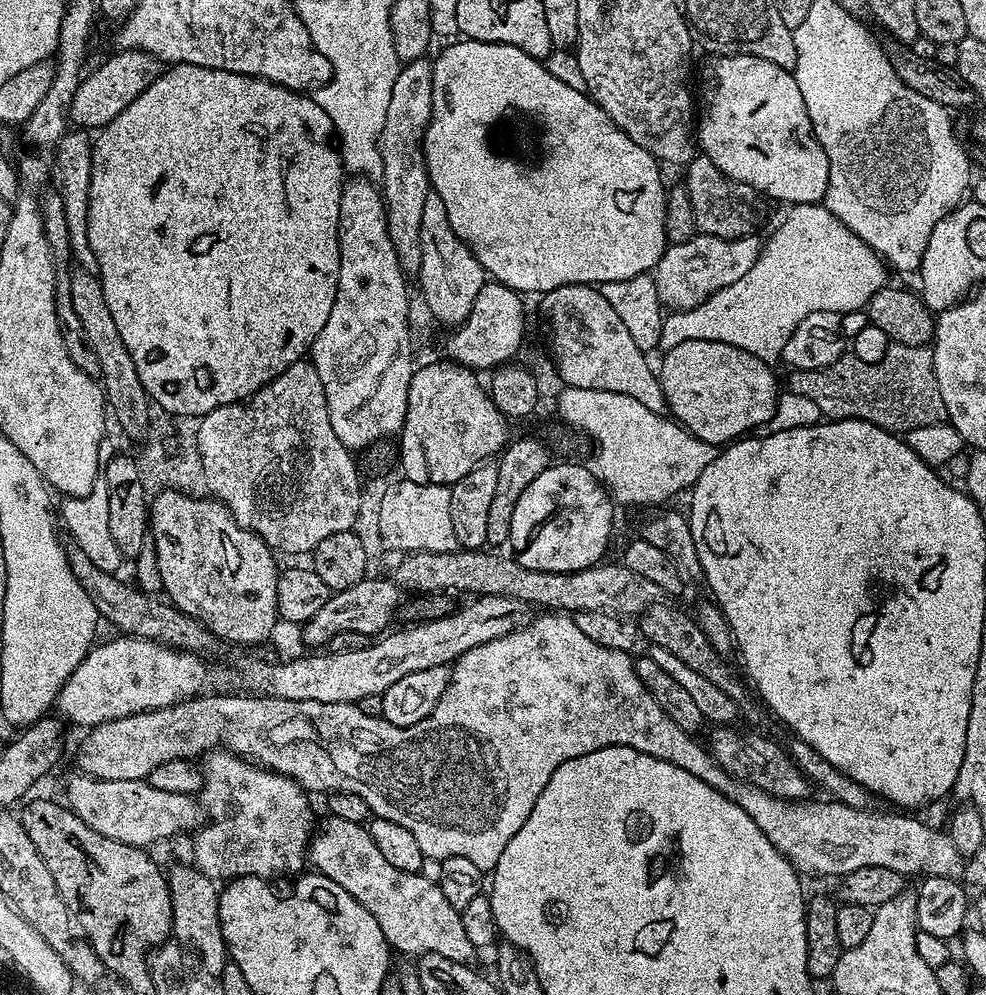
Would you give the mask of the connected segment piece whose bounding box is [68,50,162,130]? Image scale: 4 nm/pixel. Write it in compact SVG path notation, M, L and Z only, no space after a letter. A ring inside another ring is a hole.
M120 50L117 53L117 56L110 57L105 64L98 65L89 76L87 73L72 96L68 114L77 129L104 128L111 120L118 118L118 114L122 114L122 110L126 110L126 106L130 106L130 102L134 102L134 98L138 98L138 94L142 94L142 90L146 90L146 86L150 86L150 82L154 82L162 71L161 61L148 52Z

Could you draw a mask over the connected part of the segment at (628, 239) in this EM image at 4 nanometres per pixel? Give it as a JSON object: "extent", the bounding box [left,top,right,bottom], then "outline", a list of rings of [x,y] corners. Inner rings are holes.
{"extent":[424,38,668,294],"outline":[[[467,38],[457,39],[449,48],[441,50],[432,60],[432,77],[434,78],[434,90],[432,91],[432,113],[430,114],[430,122],[428,129],[424,135],[424,161],[428,167],[428,182],[431,191],[437,192],[442,198],[442,202],[446,202],[446,210],[450,214],[450,226],[454,226],[454,230],[458,234],[458,238],[462,238],[468,243],[473,254],[478,258],[478,262],[484,268],[485,273],[495,283],[505,284],[507,288],[512,288],[515,292],[527,294],[527,292],[536,292],[543,294],[554,290],[556,287],[566,286],[567,284],[588,284],[599,286],[606,282],[618,282],[619,280],[629,280],[635,276],[643,276],[651,273],[656,267],[656,263],[662,258],[664,249],[668,244],[666,230],[664,229],[664,219],[666,218],[668,193],[659,178],[659,161],[651,154],[650,150],[642,150],[642,146],[638,146],[638,142],[631,140],[624,131],[612,119],[610,114],[606,114],[606,110],[602,110],[602,106],[598,106],[595,100],[588,95],[587,91],[579,92],[574,90],[574,86],[566,86],[566,82],[561,82],[558,78],[554,78],[554,74],[550,74],[547,63],[536,60],[530,54],[526,54],[522,50],[518,50],[514,46],[506,46],[505,44],[487,44],[481,40],[470,40]]]}

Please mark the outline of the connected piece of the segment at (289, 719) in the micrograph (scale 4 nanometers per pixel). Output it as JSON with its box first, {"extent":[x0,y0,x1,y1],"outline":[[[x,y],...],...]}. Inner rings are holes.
{"extent":[75,610,962,878],"outline":[[[555,610],[544,615],[548,616],[536,616],[533,620],[531,617],[523,628],[515,628],[502,638],[494,638],[494,642],[474,646],[472,650],[466,650],[464,654],[457,657],[451,665],[446,690],[442,694],[442,698],[438,698],[438,706],[434,706],[432,713],[426,718],[422,718],[422,722],[418,722],[414,726],[405,728],[394,726],[379,716],[362,714],[359,703],[302,702],[301,700],[283,700],[259,694],[209,694],[198,696],[195,700],[184,700],[180,704],[172,704],[168,708],[130,714],[126,718],[114,718],[110,722],[102,722],[96,728],[87,729],[83,733],[84,741],[81,742],[80,749],[76,752],[75,767],[88,776],[97,776],[103,780],[147,780],[150,773],[162,762],[200,758],[204,753],[212,751],[213,748],[223,746],[228,751],[244,757],[245,760],[259,764],[262,768],[268,768],[272,772],[281,772],[291,780],[296,780],[301,788],[309,794],[315,794],[315,792],[358,794],[362,798],[362,802],[368,804],[368,811],[373,817],[398,822],[398,826],[406,826],[406,830],[410,830],[410,834],[414,834],[414,839],[418,841],[418,846],[424,851],[425,856],[438,858],[440,861],[451,856],[465,856],[470,858],[470,862],[474,862],[474,866],[478,866],[478,870],[488,874],[498,866],[498,858],[502,858],[502,850],[506,850],[506,842],[510,842],[510,838],[514,838],[514,834],[518,834],[522,822],[526,822],[526,818],[530,818],[530,810],[534,810],[534,802],[538,802],[538,794],[542,794],[542,790],[546,790],[546,782],[550,782],[550,774],[554,774],[554,770],[558,770],[558,766],[562,766],[562,762],[570,762],[570,758],[582,758],[582,754],[590,754],[594,750],[602,750],[606,746],[630,746],[634,750],[642,750],[642,754],[650,754],[650,758],[662,758],[674,766],[682,766],[682,770],[690,770],[690,774],[694,774],[694,778],[702,778],[702,782],[706,782],[706,786],[714,786],[714,790],[718,790],[723,796],[730,798],[730,802],[742,806],[742,810],[746,810],[746,814],[750,814],[750,818],[754,818],[758,830],[762,830],[762,834],[766,834],[766,838],[770,838],[772,845],[801,874],[809,872],[812,876],[843,878],[849,876],[854,870],[862,870],[866,866],[886,866],[886,870],[894,870],[899,876],[905,878],[916,875],[919,877],[921,874],[924,876],[950,876],[957,871],[955,868],[959,866],[960,860],[962,861],[962,854],[954,846],[947,831],[940,829],[939,832],[938,829],[931,828],[930,825],[923,824],[920,820],[915,820],[912,817],[915,815],[897,814],[895,811],[892,811],[893,813],[872,812],[873,810],[868,808],[855,808],[839,804],[838,801],[831,798],[779,800],[777,796],[771,796],[758,786],[749,784],[747,780],[736,779],[735,776],[720,768],[720,765],[713,760],[711,752],[701,744],[701,741],[700,744],[696,741],[697,737],[693,733],[679,728],[670,719],[670,714],[666,714],[662,710],[662,706],[658,706],[658,702],[654,702],[654,694],[650,694],[646,690],[646,686],[642,686],[636,673],[633,657],[629,653],[606,646],[598,646],[598,642],[586,638],[586,634],[582,634],[582,630],[578,630],[576,621],[571,615],[561,614]]]}

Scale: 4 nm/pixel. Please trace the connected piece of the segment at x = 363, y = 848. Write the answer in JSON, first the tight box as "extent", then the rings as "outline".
{"extent":[308,815,478,964],"outline":[[[329,815],[328,820],[319,821],[315,829],[311,844],[308,845],[308,860],[311,867],[321,876],[330,878],[346,890],[378,921],[378,927],[386,938],[389,949],[405,952],[405,957],[419,958],[428,952],[442,954],[442,958],[450,958],[459,964],[468,964],[472,955],[477,955],[478,949],[471,944],[466,929],[462,926],[461,909],[450,906],[446,894],[442,894],[439,884],[430,882],[430,878],[421,876],[419,872],[407,872],[400,868],[399,863],[387,860],[382,850],[374,846],[371,831],[358,822],[346,822],[346,818]]]}

